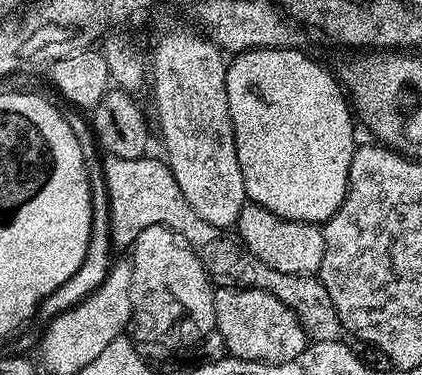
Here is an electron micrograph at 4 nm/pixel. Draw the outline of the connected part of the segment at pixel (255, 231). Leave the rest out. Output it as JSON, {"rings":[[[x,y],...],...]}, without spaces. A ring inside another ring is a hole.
{"rings":[[[246,204],[238,216],[234,230],[244,247],[258,256],[262,264],[274,268],[274,272],[319,275],[322,256],[326,252],[326,240],[323,229],[317,223],[286,220],[282,216],[274,216],[274,212],[266,208]]]}

